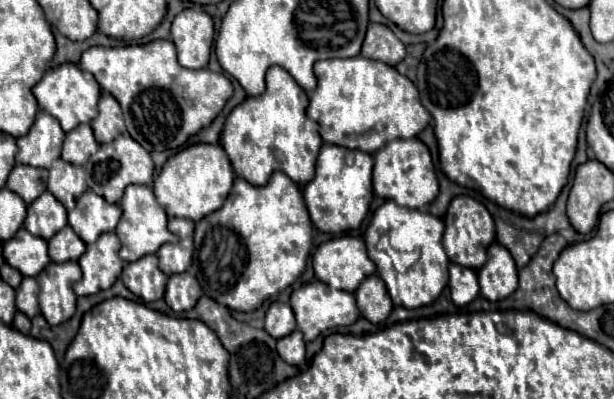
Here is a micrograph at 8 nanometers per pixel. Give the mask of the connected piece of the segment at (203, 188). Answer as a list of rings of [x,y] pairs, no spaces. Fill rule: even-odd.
[[[193,144],[177,152],[163,164],[161,172],[155,178],[153,192],[157,202],[165,208],[169,216],[181,216],[199,222],[199,218],[223,206],[233,180],[233,166],[219,144]]]

